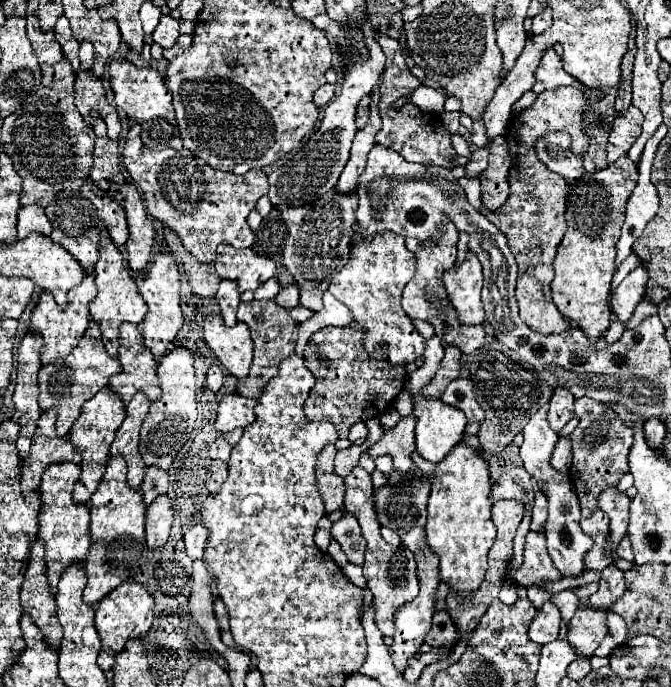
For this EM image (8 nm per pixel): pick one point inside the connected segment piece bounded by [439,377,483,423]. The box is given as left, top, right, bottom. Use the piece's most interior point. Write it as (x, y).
(460, 394)

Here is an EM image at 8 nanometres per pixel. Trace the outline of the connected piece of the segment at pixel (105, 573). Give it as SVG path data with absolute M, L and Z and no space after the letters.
M121 455L111 457L107 471L89 501L91 511L91 549L85 559L87 571L87 587L83 593L85 603L95 605L107 593L111 593L119 583L133 577L133 571L145 561L147 545L145 545L145 503L141 489L127 487L127 463Z

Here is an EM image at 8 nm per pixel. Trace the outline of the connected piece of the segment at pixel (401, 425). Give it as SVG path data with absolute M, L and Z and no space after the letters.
M405 417L397 423L397 427L385 431L385 435L369 447L371 459L379 455L391 455L393 467L407 473L415 469L415 463L411 461L411 453L415 451L415 417Z

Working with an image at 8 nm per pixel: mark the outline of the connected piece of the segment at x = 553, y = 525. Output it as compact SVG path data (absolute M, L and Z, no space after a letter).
M543 405L533 417L531 421L525 425L523 429L523 445L521 445L521 459L523 465L527 469L527 473L537 481L541 493L547 497L547 523L545 523L545 537L547 537L547 549L549 549L549 557L553 561L553 565L559 569L561 579L563 577L579 577L585 569L585 553L593 547L589 535L585 535L581 531L579 525L579 501L577 501L577 493L575 487L571 483L571 479L561 473L555 471L551 467L551 455L555 449L555 443L559 441L559 435L555 431L551 431L551 427L547 427L547 405Z

